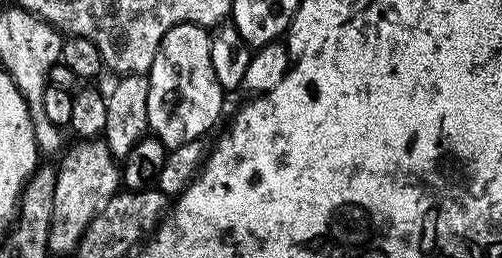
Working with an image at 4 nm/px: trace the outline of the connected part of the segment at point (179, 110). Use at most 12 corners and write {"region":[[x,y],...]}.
{"region":[[173,25],[149,72],[147,126],[164,147],[219,119],[211,31]]}

